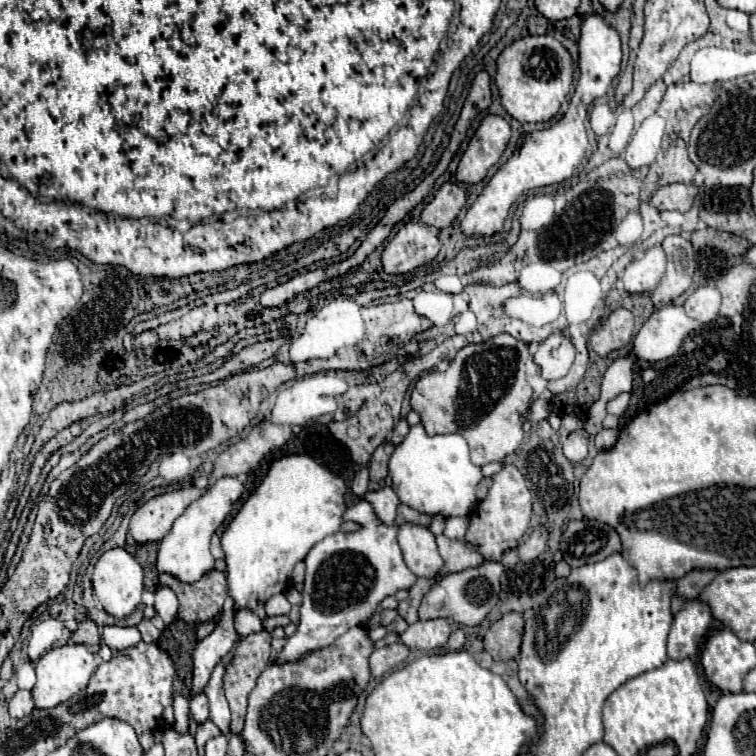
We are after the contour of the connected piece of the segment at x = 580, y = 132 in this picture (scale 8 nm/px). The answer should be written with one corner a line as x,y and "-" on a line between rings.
596,14
584,18
578,46
580,46
580,78
576,84
576,92
570,100
568,112
552,128
526,134
520,150
514,152
512,158
492,176
492,180
482,190
482,194
468,208
464,220
460,222
460,230
464,236
484,236
484,238
494,236
496,232
502,230
512,204
518,200
522,192
530,188
546,186
546,184
558,184
570,178
574,170
578,168
578,164
582,162
586,146
588,146
588,136
584,126
588,108
596,98
608,92
612,80
618,76
622,48
620,48
618,32
612,26
608,26
602,16
596,16

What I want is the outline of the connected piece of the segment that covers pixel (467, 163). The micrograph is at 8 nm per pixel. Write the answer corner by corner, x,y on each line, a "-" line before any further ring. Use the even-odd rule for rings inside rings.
486,116
458,164
456,180
466,184
482,182
488,170
500,160
510,136
512,128
502,116

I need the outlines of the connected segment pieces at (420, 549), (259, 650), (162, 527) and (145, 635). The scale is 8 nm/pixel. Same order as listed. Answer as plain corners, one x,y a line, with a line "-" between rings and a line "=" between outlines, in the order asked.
404,524
398,530
398,544
404,552
406,566
418,578
434,578
442,570
442,556
438,554
434,534
424,526
=
266,630
243,638
234,652
232,664
226,668
224,694
232,710
232,724
230,724
232,734
240,734
244,728
248,694
256,686
256,678
260,676
264,666
270,662
272,654
270,640
272,636
=
186,486
180,490
164,492
156,498
150,498
130,518
130,536
138,544
160,542
170,532
174,520
202,494
204,490
196,486
=
146,618
140,622
138,630
142,632
142,640
144,640
144,642
154,642
154,644
156,644
156,642
158,642
158,638
160,638
158,628
156,628
150,620
146,620

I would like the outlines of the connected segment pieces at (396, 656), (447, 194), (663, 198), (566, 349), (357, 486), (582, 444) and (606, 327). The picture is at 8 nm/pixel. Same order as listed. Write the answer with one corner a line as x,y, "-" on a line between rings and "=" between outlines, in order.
396,642
396,644
390,644
390,646
384,646
384,648
376,648
370,656
370,670
372,670
372,676
376,680
380,680
388,670
392,668
398,668
410,654
410,648
404,646
402,642
=
446,182
436,192
434,200
426,204
426,208
422,210
422,222
426,226
442,230
454,222
454,218
458,216
464,204
466,204
464,190
460,190
458,184
454,182
=
668,184
668,186
660,186
654,192
652,204
660,212
662,210
686,212
692,208
696,196
698,196
698,186
694,184
=
556,332
540,344
538,352
534,354
534,362
540,366
540,376
544,380
556,380
566,376
574,362
574,356
576,352
570,338
562,332
=
366,466
358,470
358,474
356,474
354,482
352,482
352,492
356,496
360,496
360,498
368,492
368,468
=
576,430
572,432
566,442
564,442
564,456
572,462
572,464
578,464
582,462
586,456
588,456
588,440
590,440
590,434
586,430
=
614,310
590,336
590,346
596,354
608,356
614,350
624,348
634,332
634,316
630,310

